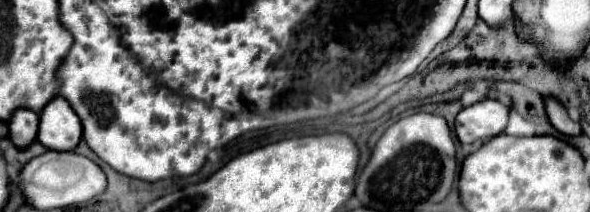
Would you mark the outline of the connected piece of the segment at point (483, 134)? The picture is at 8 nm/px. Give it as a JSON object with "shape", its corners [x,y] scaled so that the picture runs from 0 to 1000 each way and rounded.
{"shape":[[[822,462],[815,481],[802,491],[802,500],[785,509],[775,538],[775,557],[771,557],[771,632],[781,660],[781,679],[798,679],[805,660],[829,660],[832,642],[846,642],[856,613],[859,557],[863,557],[863,509],[853,481]]]}

